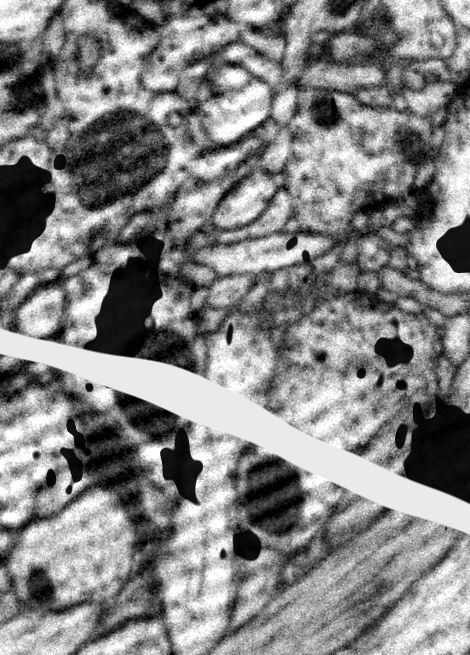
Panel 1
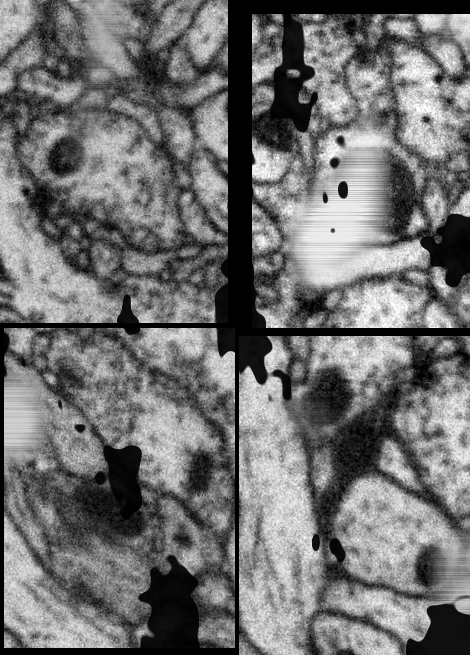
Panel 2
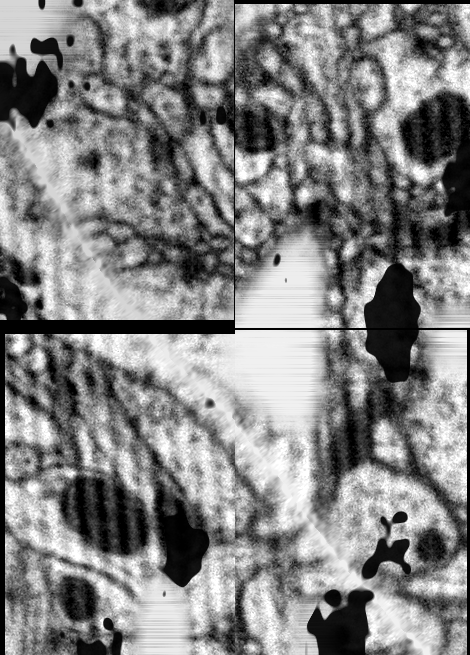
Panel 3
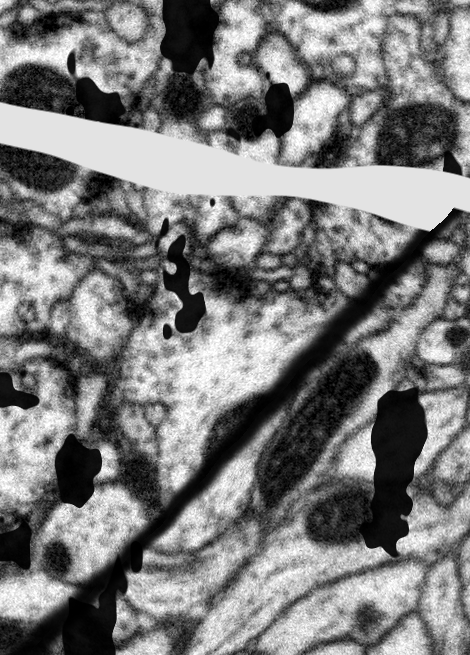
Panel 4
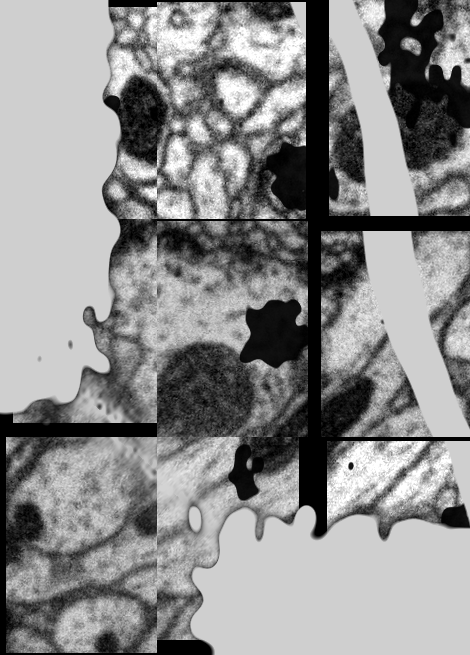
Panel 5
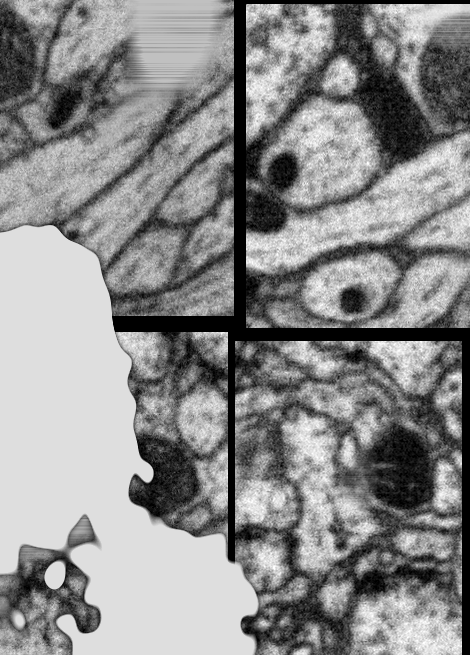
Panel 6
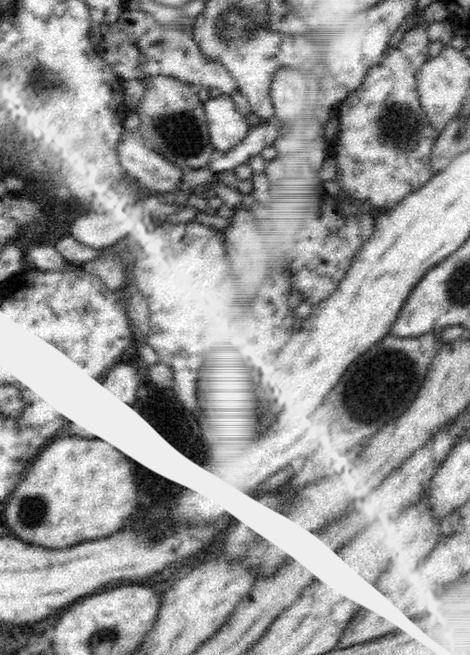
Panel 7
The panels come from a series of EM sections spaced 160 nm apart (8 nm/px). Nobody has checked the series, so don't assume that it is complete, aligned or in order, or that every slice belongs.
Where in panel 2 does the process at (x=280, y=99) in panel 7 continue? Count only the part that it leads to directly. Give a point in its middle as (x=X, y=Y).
(x=216, y=18)

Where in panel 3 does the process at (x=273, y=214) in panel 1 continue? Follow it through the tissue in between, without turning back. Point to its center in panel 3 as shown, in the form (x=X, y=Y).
(x=198, y=200)

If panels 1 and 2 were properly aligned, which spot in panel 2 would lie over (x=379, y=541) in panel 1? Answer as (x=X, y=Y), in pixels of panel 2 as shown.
(x=90, y=522)

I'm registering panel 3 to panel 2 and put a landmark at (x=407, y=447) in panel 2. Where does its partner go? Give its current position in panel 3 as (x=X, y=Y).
(x=405, y=448)

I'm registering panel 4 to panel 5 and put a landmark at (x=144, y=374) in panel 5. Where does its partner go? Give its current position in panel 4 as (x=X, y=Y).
(x=164, y=437)

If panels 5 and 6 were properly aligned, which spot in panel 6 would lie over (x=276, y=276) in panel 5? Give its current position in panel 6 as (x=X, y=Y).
(x=62, y=608)

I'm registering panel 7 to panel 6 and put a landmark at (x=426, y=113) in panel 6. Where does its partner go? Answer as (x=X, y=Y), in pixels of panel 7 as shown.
(x=195, y=437)

